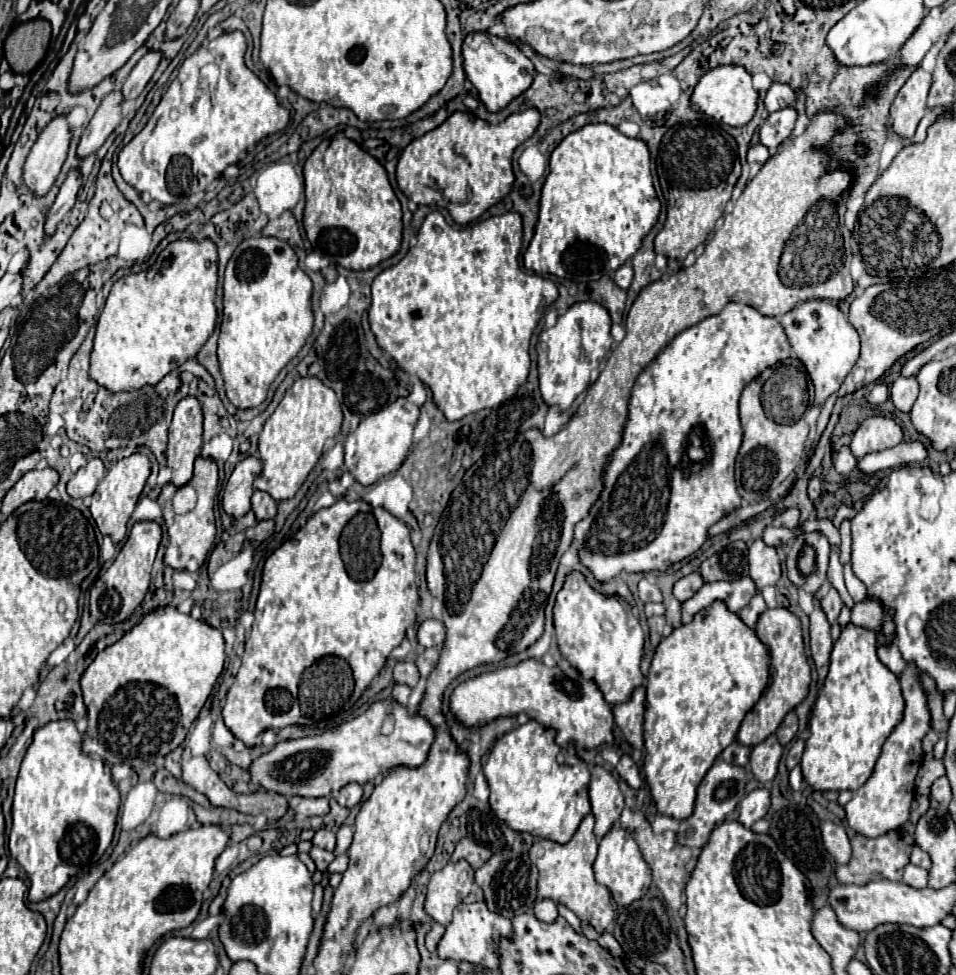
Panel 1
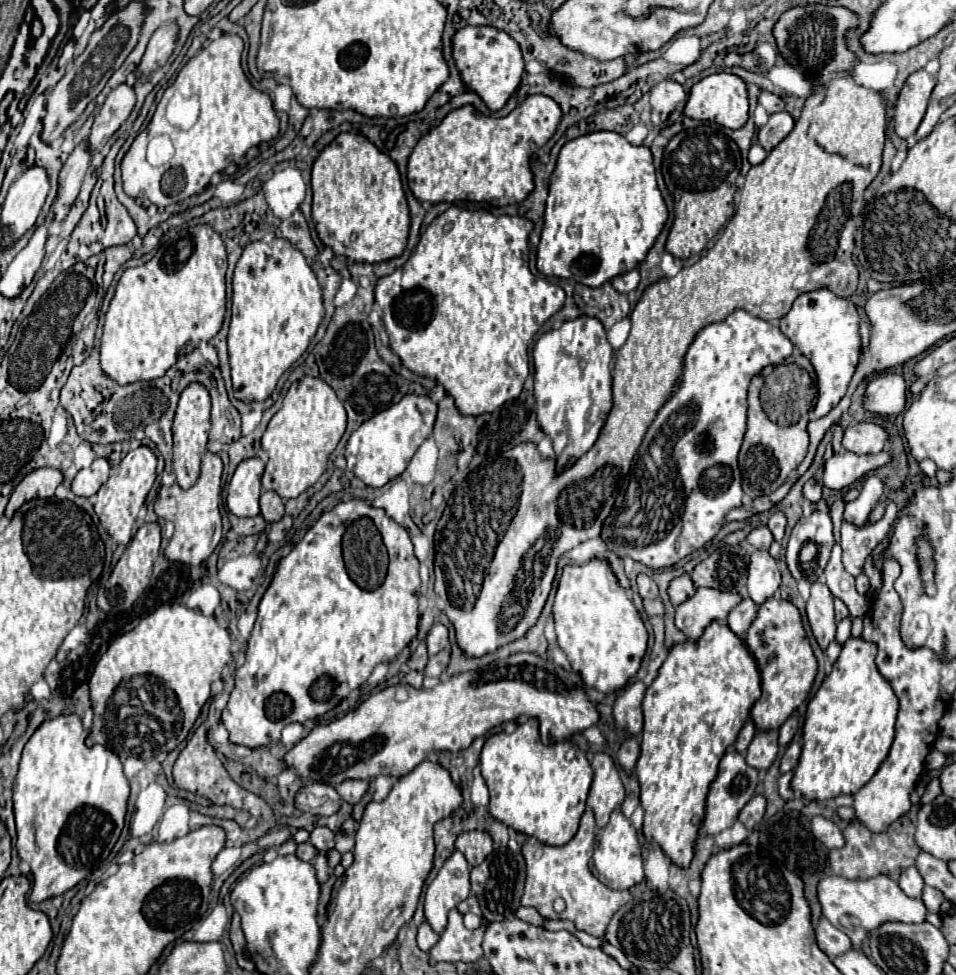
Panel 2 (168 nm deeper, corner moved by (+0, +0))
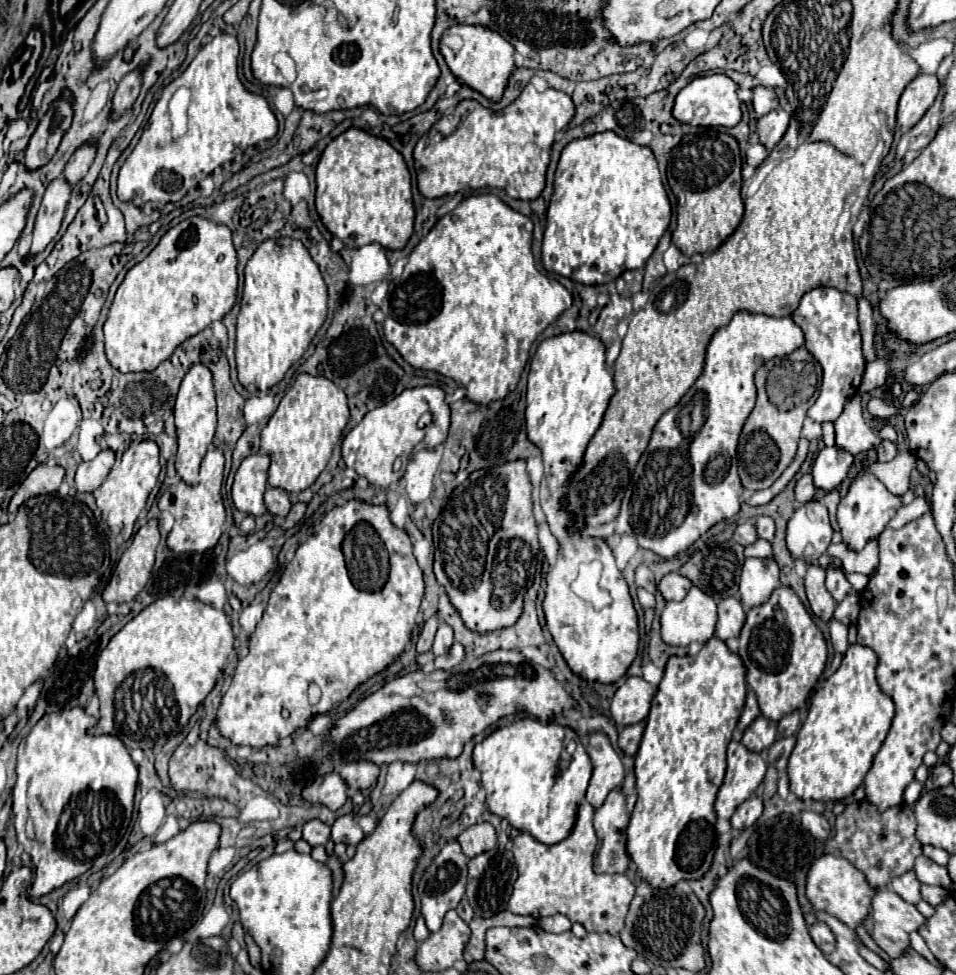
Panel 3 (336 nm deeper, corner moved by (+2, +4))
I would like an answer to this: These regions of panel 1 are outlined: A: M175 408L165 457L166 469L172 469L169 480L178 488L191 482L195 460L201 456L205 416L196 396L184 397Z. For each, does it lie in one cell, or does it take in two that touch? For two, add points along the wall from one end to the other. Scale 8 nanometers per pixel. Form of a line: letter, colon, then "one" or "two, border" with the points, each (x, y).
A: one

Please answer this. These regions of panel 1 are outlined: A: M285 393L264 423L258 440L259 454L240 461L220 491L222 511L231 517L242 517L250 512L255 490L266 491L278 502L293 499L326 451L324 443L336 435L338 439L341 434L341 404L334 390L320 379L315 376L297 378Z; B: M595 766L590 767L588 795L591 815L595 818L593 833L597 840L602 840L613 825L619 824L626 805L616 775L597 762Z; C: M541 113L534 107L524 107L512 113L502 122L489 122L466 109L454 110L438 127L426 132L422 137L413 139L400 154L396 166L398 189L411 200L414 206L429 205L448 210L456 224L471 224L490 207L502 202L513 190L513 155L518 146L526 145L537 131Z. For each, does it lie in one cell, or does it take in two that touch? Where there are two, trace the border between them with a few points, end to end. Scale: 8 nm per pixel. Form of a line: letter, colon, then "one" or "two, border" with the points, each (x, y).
A: two, border (258, 455), (262, 467), (252, 484), (255, 489)
B: one
C: one

